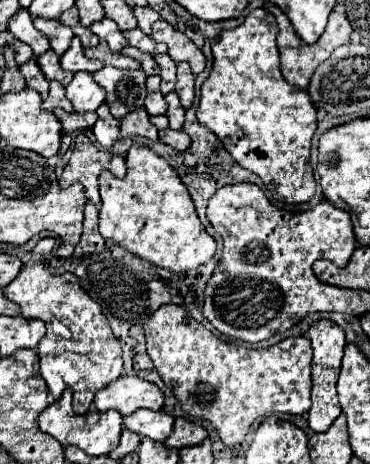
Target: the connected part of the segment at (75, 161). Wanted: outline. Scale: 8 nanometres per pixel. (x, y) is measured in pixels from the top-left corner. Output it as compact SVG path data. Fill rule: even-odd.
M78 133L76 143L74 143L74 153L72 153L68 165L64 167L64 171L62 171L60 179L58 179L60 187L66 189L72 183L82 183L84 189L86 189L86 197L96 207L100 207L98 173L102 169L108 169L108 171L112 171L118 177L126 175L124 157L120 157L116 153L108 153L108 151L96 149L96 145L84 133Z

